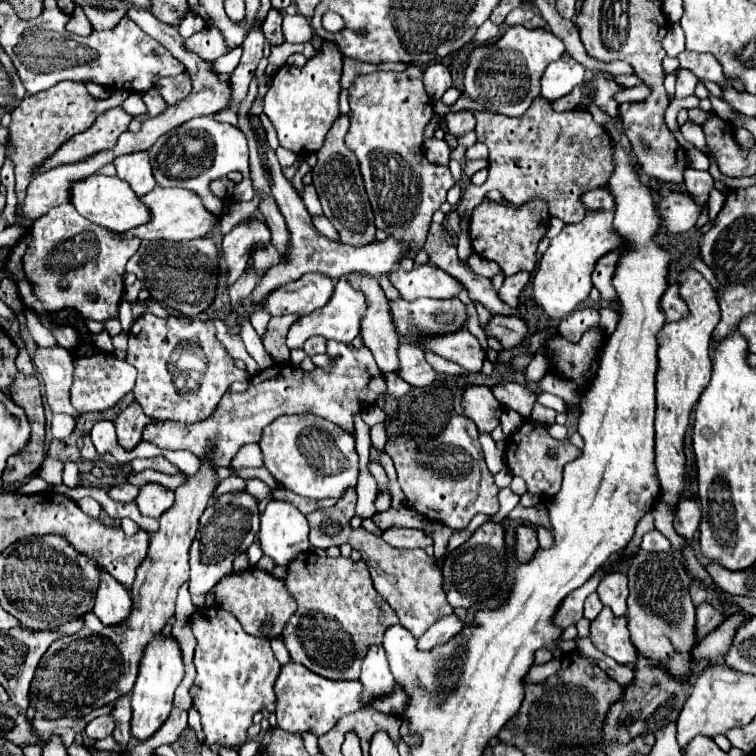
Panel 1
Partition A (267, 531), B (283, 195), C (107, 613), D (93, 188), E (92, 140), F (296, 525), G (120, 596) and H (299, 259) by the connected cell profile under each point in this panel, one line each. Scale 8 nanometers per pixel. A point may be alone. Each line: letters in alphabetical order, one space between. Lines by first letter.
A F
B H
C G
D
E

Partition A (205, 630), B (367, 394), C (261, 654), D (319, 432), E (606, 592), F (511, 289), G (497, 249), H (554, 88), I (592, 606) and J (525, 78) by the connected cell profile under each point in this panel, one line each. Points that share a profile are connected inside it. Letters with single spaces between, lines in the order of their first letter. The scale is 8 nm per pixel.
A C
B
D
E
F
G
H
I
J

